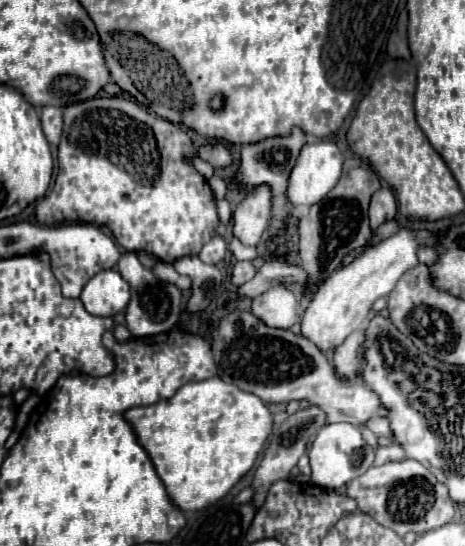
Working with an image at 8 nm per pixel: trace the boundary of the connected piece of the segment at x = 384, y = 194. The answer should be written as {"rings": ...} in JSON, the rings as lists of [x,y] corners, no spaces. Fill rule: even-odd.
{"rings":[[[380,188],[370,202],[370,228],[378,230],[384,222],[396,218],[396,198],[390,188]]]}

